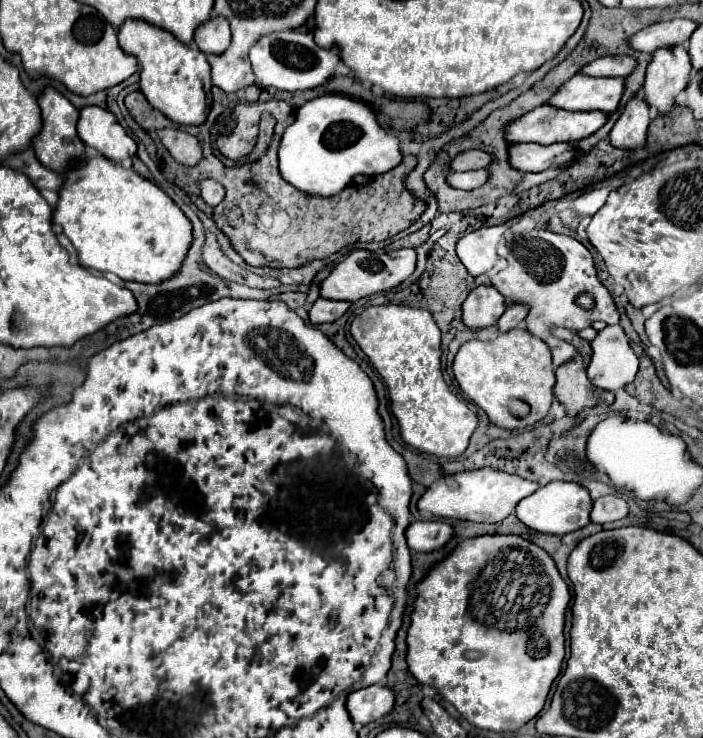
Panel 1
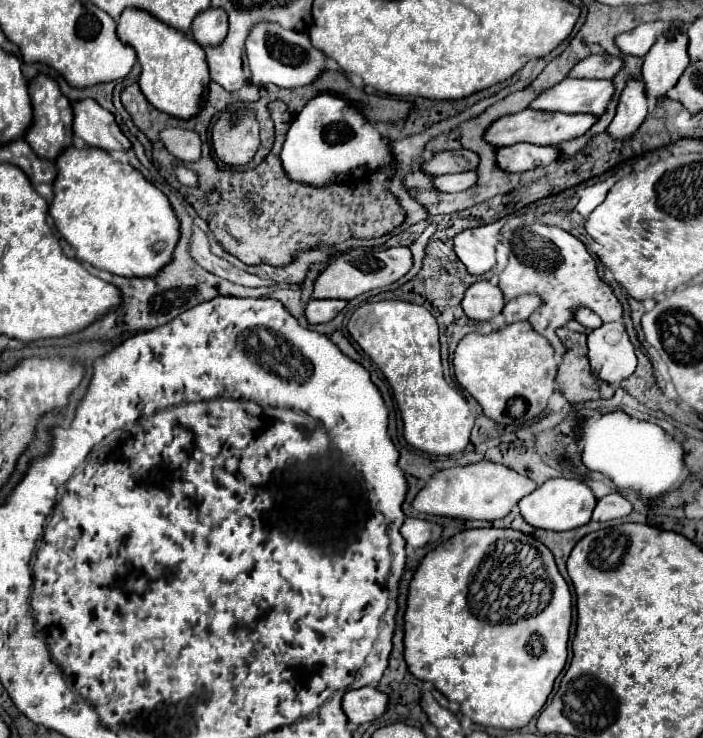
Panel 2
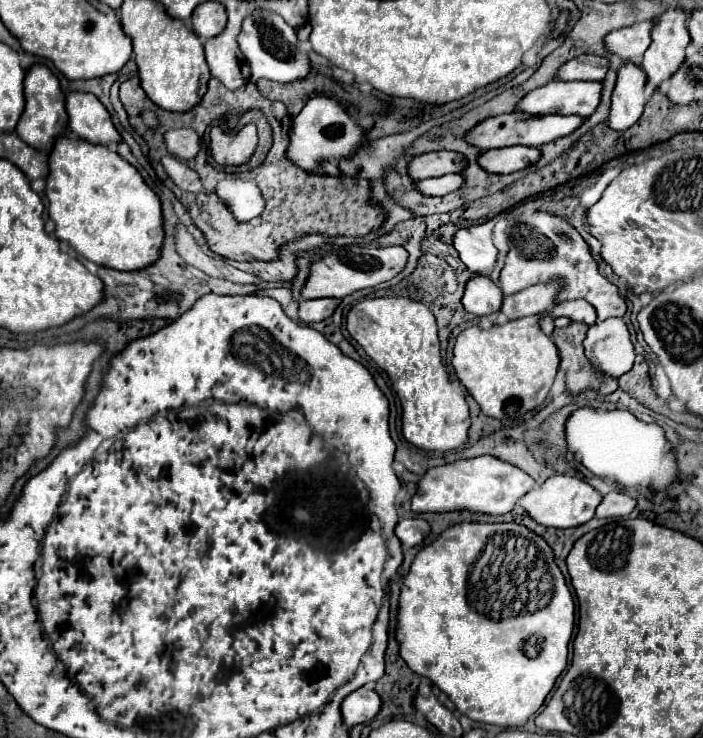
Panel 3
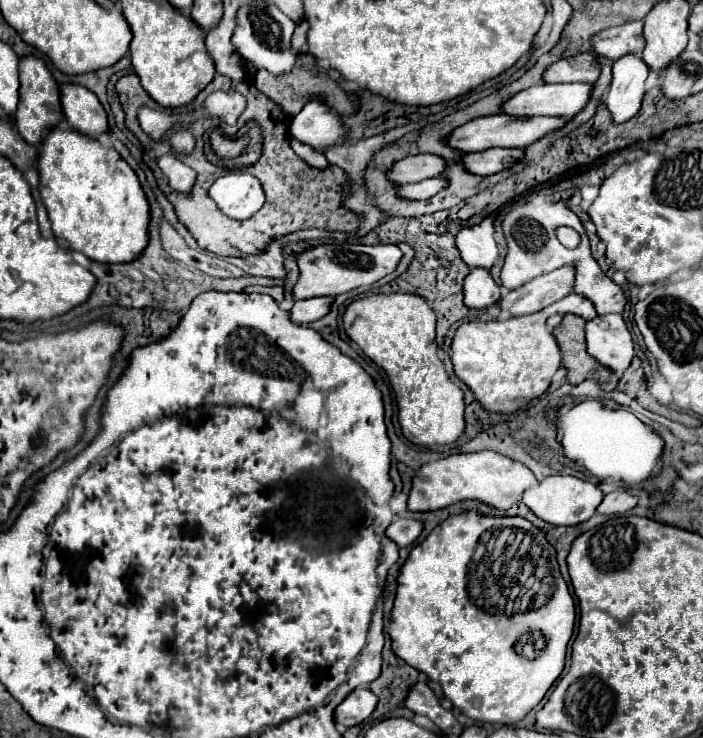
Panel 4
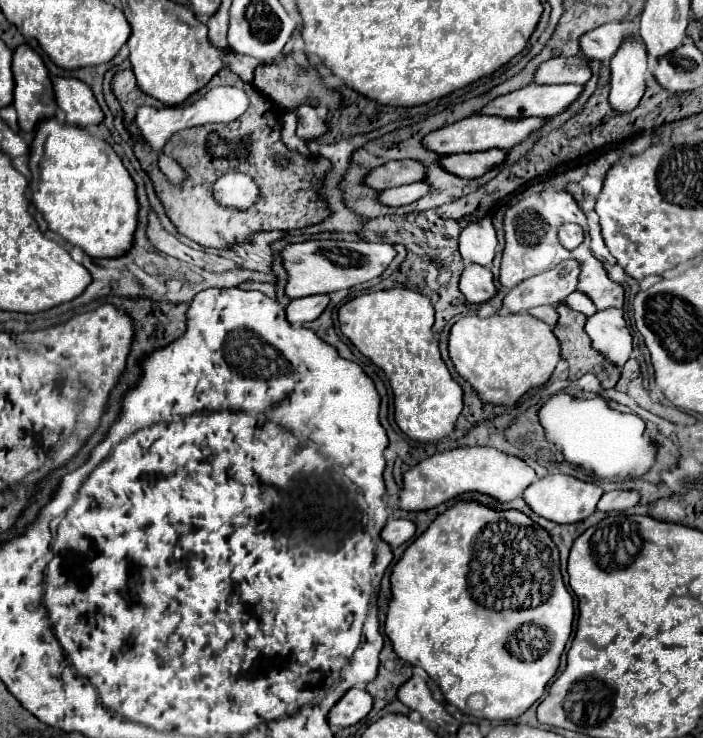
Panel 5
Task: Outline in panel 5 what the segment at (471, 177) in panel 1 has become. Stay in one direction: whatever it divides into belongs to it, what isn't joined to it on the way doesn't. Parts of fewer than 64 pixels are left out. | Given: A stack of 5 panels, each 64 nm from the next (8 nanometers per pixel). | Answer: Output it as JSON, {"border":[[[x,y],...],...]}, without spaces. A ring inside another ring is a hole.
{"border":[[[414,182],[414,184],[406,184],[406,186],[398,186],[398,188],[390,188],[384,190],[376,196],[376,200],[384,206],[402,206],[402,204],[410,204],[416,202],[420,196],[428,194],[428,186],[424,182]]]}

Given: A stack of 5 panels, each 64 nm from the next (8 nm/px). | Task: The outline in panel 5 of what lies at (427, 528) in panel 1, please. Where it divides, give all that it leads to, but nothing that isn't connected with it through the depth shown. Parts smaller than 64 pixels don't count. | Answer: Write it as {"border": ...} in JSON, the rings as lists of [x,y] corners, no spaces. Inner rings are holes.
{"border":[[[388,520],[380,532],[380,538],[390,546],[400,546],[414,536],[414,524],[410,520]]]}

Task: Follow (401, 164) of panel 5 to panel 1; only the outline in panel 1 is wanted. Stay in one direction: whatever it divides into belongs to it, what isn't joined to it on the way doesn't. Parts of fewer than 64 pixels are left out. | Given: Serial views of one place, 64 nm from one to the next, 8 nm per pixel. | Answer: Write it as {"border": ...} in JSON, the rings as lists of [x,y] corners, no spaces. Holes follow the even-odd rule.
{"border":[[[466,150],[456,154],[448,162],[450,172],[462,172],[462,170],[474,170],[474,168],[486,168],[492,162],[492,156],[480,150]]]}

